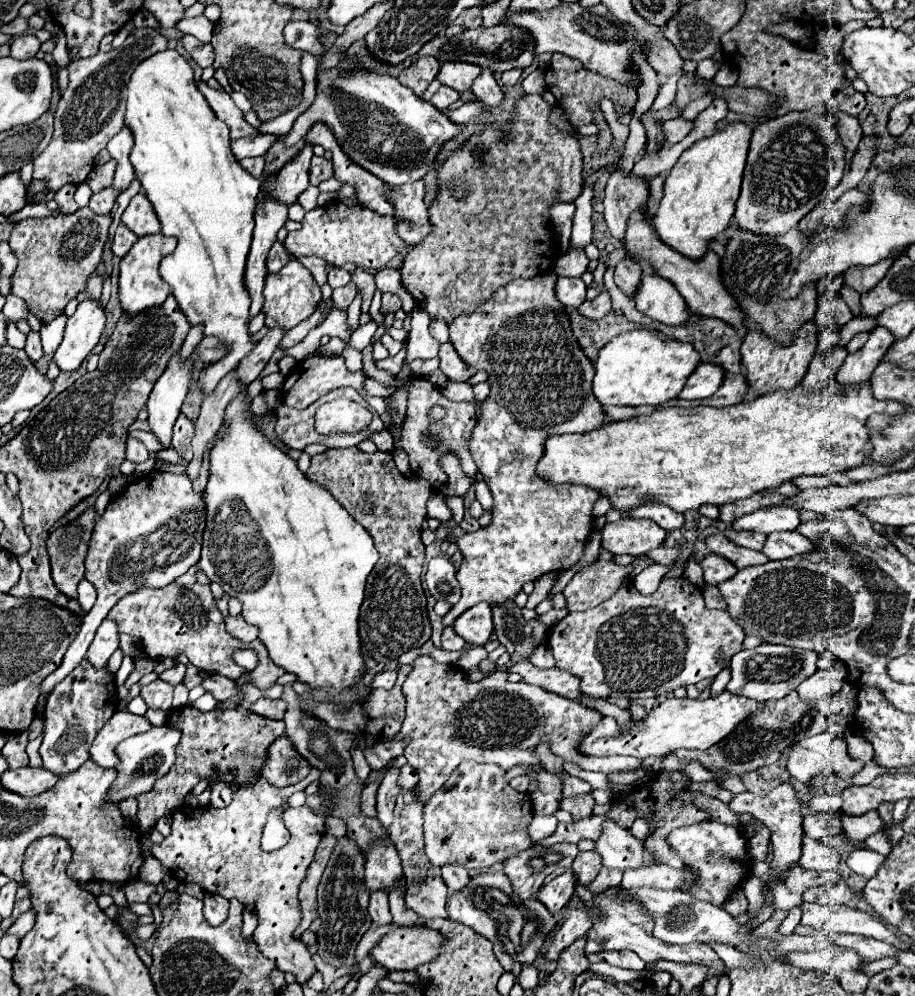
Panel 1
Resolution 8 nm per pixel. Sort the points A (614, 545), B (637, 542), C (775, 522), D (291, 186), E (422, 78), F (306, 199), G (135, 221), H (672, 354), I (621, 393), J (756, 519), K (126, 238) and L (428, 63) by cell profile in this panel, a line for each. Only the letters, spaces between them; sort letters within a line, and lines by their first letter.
A B
C J
D
E L
F
G
H I
K

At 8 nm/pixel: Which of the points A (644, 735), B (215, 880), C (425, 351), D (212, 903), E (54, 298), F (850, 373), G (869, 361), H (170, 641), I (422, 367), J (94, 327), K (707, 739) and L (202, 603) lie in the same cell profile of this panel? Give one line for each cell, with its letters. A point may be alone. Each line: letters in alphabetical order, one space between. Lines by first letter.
A K
B
C
D
E
F G
H L
I
J

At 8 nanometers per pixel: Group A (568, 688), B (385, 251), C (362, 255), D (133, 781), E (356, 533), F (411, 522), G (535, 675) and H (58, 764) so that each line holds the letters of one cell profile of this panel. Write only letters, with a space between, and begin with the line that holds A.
A G
B C
D
E
F
H

